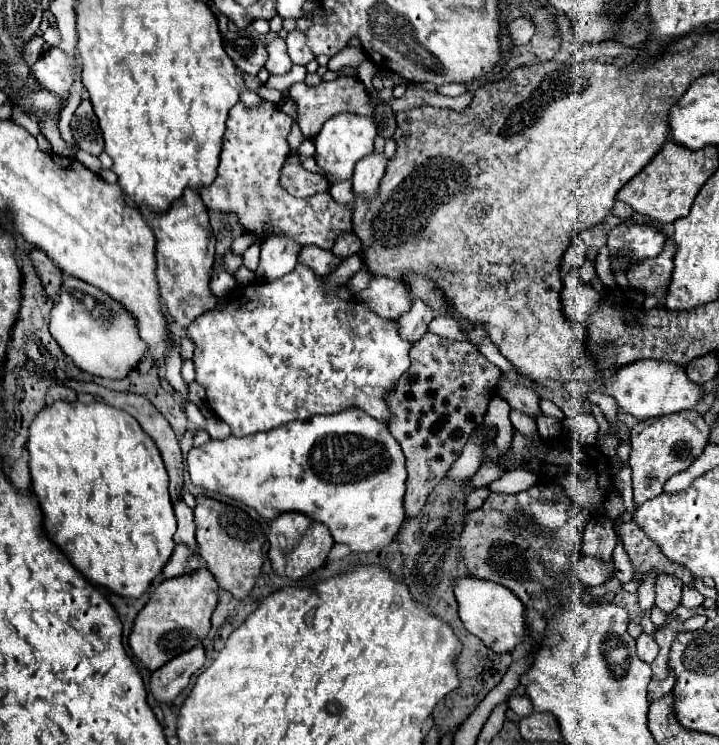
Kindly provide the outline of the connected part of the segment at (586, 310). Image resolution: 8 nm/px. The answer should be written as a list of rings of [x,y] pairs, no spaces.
[[[569,273],[563,279],[563,291],[561,291],[561,301],[565,315],[577,323],[577,325],[587,325],[589,315],[595,315],[601,303],[601,295],[587,283],[583,283],[575,273]]]

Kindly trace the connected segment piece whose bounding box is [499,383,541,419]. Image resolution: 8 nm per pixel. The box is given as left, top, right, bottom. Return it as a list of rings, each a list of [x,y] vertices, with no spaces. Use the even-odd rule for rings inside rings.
[[[499,383],[501,391],[505,391],[505,401],[511,405],[511,409],[517,409],[531,419],[537,419],[541,415],[539,409],[539,395],[531,391],[529,387],[517,387],[517,383]]]

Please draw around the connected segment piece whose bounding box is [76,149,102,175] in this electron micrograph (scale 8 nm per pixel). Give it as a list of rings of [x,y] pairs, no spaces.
[[[78,149],[76,153],[76,159],[83,163],[85,167],[87,167],[89,170],[93,171],[93,173],[99,175],[100,171],[102,169],[101,162],[97,157],[94,157],[90,155],[89,153]]]

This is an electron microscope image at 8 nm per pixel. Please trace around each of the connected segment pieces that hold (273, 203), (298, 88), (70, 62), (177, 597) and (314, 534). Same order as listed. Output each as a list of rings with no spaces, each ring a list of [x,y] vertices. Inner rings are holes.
[[[267,101],[255,109],[247,109],[243,103],[237,103],[229,111],[217,179],[209,185],[209,189],[201,189],[201,199],[209,209],[237,213],[241,225],[247,231],[257,233],[261,239],[275,233],[291,233],[301,245],[313,243],[317,247],[331,249],[335,235],[353,229],[351,211],[337,207],[329,193],[297,199],[281,187],[281,169],[291,153],[287,143],[291,125],[293,117]]]
[[[337,77],[335,81],[321,81],[315,87],[309,87],[305,83],[295,83],[295,85],[291,85],[289,95],[297,105],[297,121],[299,121],[299,127],[303,131],[305,139],[313,139],[321,131],[323,123],[327,119],[331,119],[333,115],[339,115],[339,113],[371,115],[373,113],[365,85],[355,77]]]
[[[47,49],[31,69],[33,69],[31,71],[33,79],[39,83],[41,89],[49,89],[53,95],[63,97],[63,105],[61,105],[63,109],[67,105],[71,85],[75,83],[77,77],[81,77],[81,59],[67,55],[61,49]]]
[[[199,569],[189,575],[163,579],[153,591],[147,605],[135,617],[133,631],[129,635],[129,647],[133,655],[149,669],[157,671],[173,657],[201,645],[211,627],[211,613],[217,605],[217,581],[207,569]]]
[[[287,511],[271,521],[269,543],[271,543],[269,545],[269,559],[271,559],[273,571],[283,577],[289,577],[289,579],[301,579],[303,575],[307,575],[309,571],[313,571],[325,563],[327,553],[333,545],[333,537],[323,523],[313,521],[311,517],[307,517],[303,513]],[[279,535],[285,535],[287,543],[279,543],[277,541]]]

